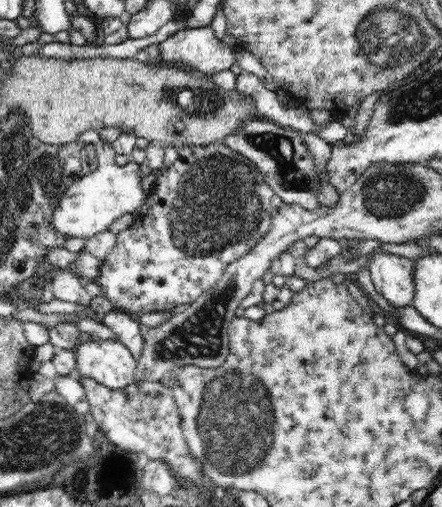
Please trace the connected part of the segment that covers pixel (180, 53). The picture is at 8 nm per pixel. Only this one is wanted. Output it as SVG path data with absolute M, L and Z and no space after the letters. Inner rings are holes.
M209 24L177 30L161 42L159 48L159 60L164 60L163 63L188 66L192 72L202 75L212 76L214 73L224 72L236 65L235 47L230 46L224 39L218 38Z

